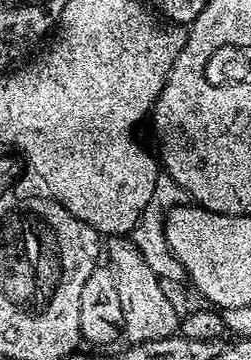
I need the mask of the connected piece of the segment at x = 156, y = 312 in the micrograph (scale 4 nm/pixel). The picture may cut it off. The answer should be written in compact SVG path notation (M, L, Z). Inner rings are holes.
M114 238L109 241L109 267L114 269L120 290L120 306L124 310L124 326L122 327L127 341L139 344L148 337L173 336L179 331L180 317L172 305L168 303L162 289L162 280L152 272L130 238Z

